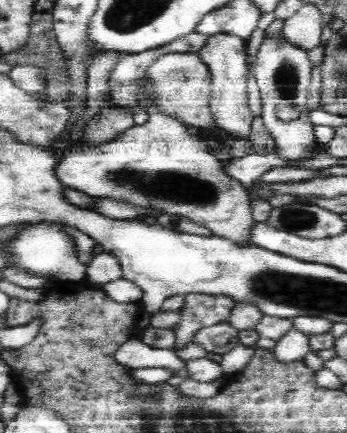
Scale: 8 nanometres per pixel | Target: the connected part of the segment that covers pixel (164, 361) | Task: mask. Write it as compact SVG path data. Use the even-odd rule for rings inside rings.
M139 336L124 342L116 352L116 359L118 359L118 363L134 369L146 366L182 369L180 376L188 378L184 361L176 355L174 348L150 346L150 344L142 341Z

